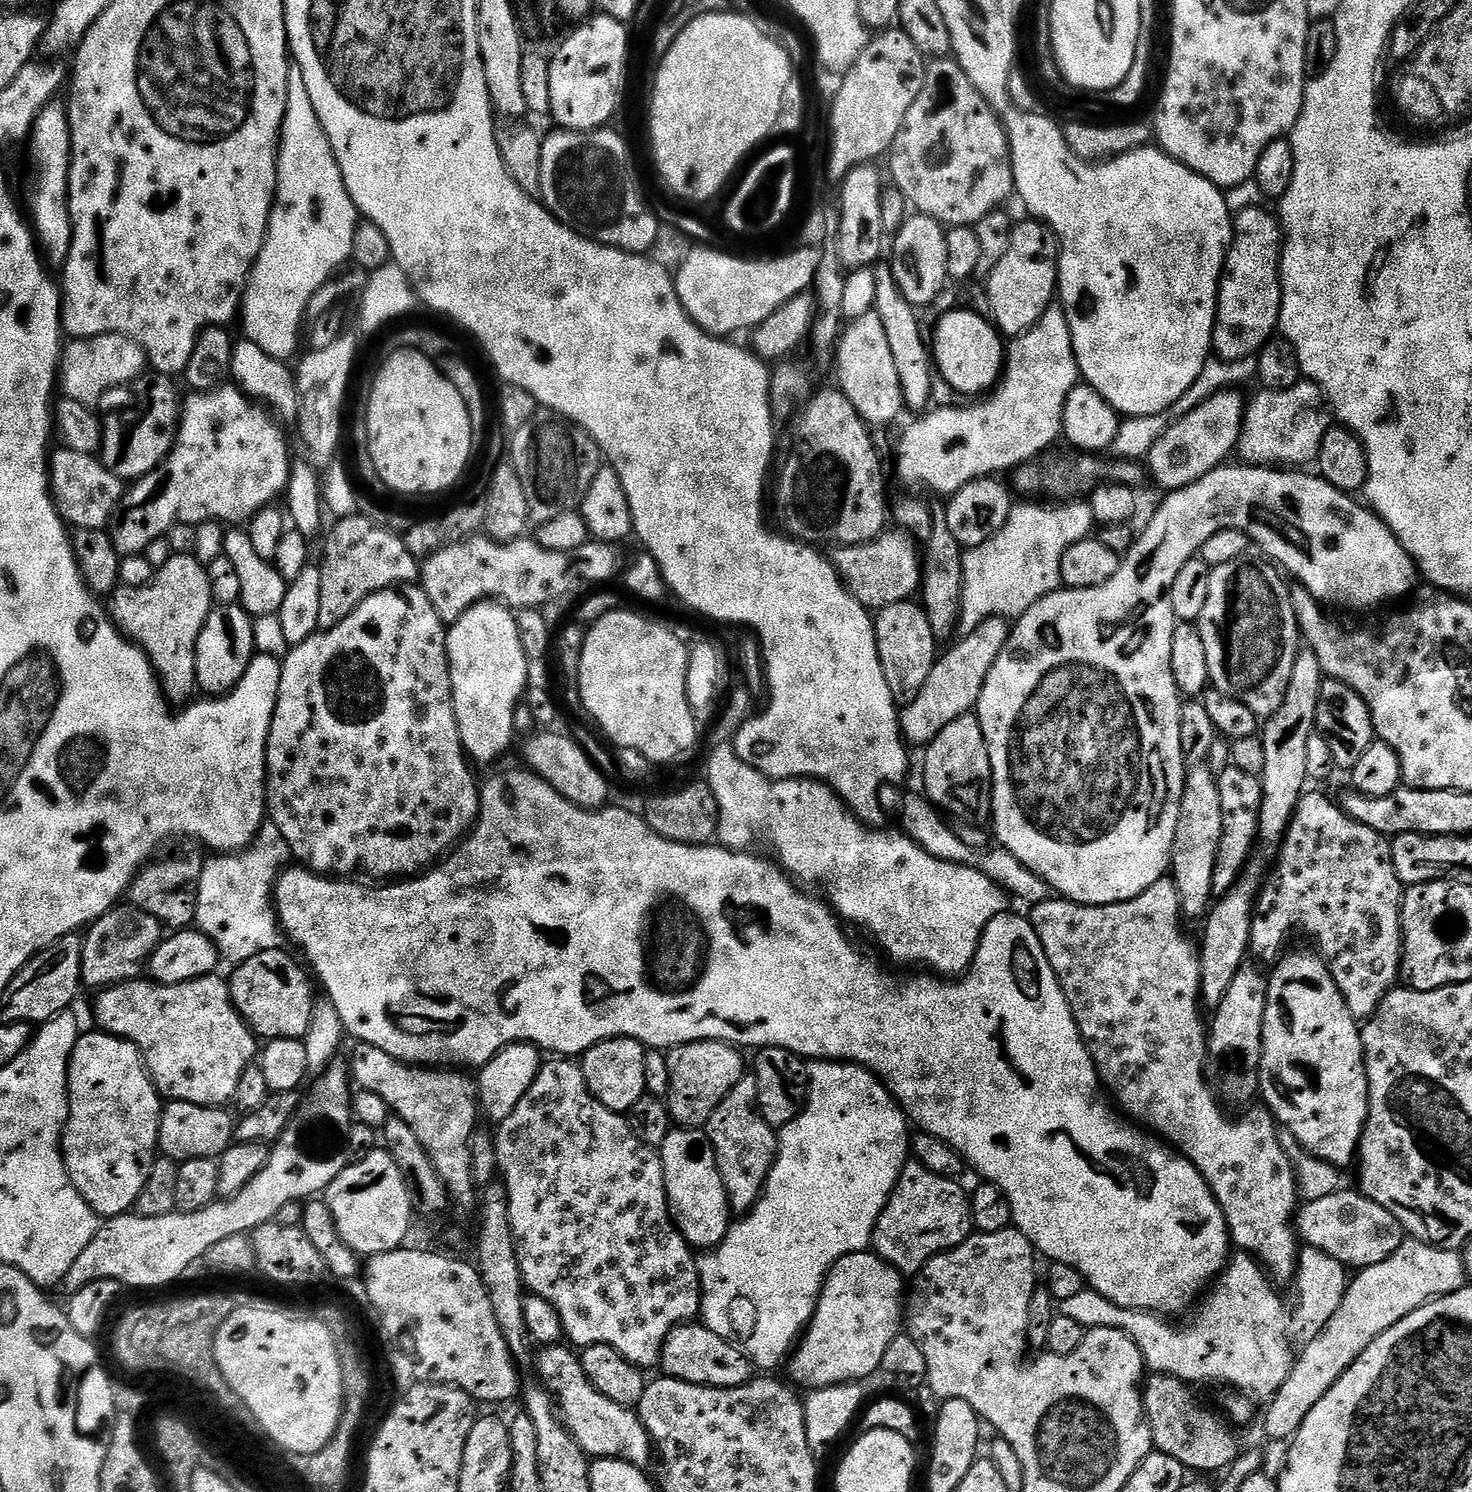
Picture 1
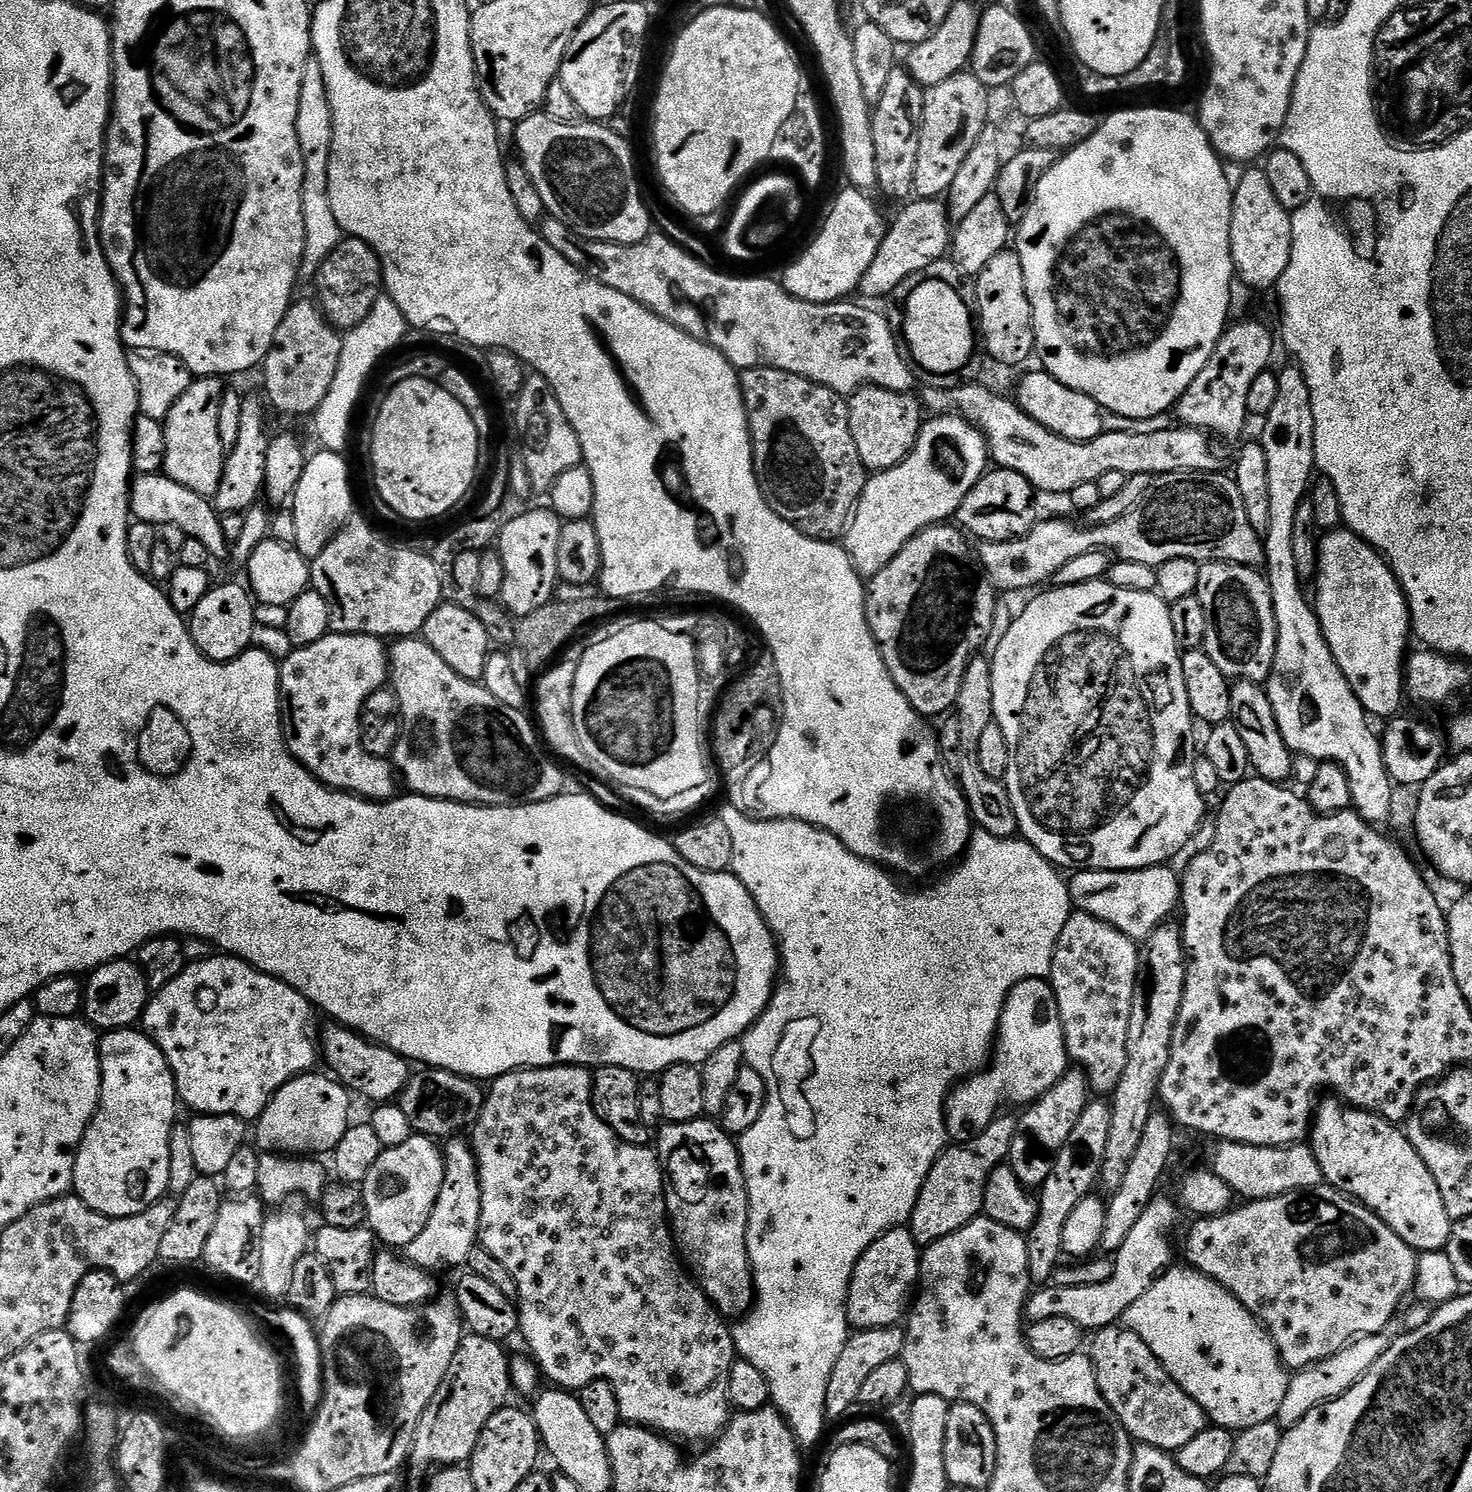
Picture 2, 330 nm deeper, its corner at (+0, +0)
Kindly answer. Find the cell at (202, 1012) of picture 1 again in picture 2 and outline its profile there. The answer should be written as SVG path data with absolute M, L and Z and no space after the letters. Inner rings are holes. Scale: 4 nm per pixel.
M213 954L206 960L194 960L185 963L182 974L174 978L164 988L159 989L149 999L147 1006L144 1008L142 1017L142 1028L154 1043L158 1050L166 1058L170 1070L176 1075L176 1094L181 1101L184 1100L193 1109L196 1114L230 1114L231 1116L240 1116L245 1122L255 1122L259 1120L260 1115L266 1110L266 1106L272 1101L272 1095L286 1082L290 1082L295 1076L303 1076L304 1073L313 1071L318 1064L318 1024L316 1028L316 1016L308 999L298 990L294 990L286 982L276 980L264 972L260 972L254 966L250 966L246 961L240 960L236 956L227 954Z

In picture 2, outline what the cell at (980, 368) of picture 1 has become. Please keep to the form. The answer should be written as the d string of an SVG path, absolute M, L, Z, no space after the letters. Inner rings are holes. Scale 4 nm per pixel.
M928 279L910 294L903 305L902 340L906 348L908 343L907 351L910 356L912 351L911 359L914 364L916 359L917 369L925 368L936 376L948 376L951 372L962 371L971 362L972 351L978 348L978 336L974 331L974 316L970 311L969 301L967 304L962 296L950 284Z

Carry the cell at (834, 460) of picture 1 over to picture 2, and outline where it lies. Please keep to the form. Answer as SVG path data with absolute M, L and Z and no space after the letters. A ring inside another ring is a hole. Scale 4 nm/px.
M777 368L743 369L740 372L740 388L744 391L744 405L748 411L752 461L770 510L810 538L839 541L848 530L856 503L870 475L862 458L858 458L854 434L850 434L845 397L826 386L815 384L813 380Z

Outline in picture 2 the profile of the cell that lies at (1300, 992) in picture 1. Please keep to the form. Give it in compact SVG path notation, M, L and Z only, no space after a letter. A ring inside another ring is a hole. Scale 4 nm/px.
M1321 1099L1317 1103L1310 1129L1310 1147L1321 1167L1323 1179L1331 1187L1345 1192L1347 1196L1378 1214L1378 1218L1382 1218L1382 1222L1386 1222L1386 1226L1390 1226L1390 1230L1394 1230L1394 1234L1398 1234L1398 1238L1402 1238L1402 1242L1406 1242L1406 1246L1410 1246L1417 1254L1443 1252L1454 1221L1446 1210L1446 1202L1442 1202L1442 1190L1438 1190L1434 1174L1430 1174L1418 1150L1414 1150L1407 1135L1389 1120L1360 1108L1345 1106L1339 1099L1331 1099Z

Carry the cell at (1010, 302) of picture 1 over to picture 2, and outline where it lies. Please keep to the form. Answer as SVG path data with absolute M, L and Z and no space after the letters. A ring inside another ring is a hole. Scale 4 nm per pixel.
M1005 250L994 254L994 258L990 258L979 276L975 277L974 284L974 308L978 313L978 332L982 337L982 348L1000 364L1024 364L1028 359L1033 359L1036 351L1034 322L1030 298L1026 294L1026 277L1022 275L1022 262L1016 251Z

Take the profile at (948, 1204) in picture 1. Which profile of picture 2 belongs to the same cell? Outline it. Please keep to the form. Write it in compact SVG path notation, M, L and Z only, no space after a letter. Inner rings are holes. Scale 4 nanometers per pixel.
M997 1115L988 1129L973 1141L965 1144L953 1143L945 1147L934 1162L912 1211L910 1231L917 1244L927 1246L938 1242L946 1238L946 1234L962 1230L983 1213L986 1182L993 1170L1007 1161L1016 1130L1017 1117L1004 1115Z

